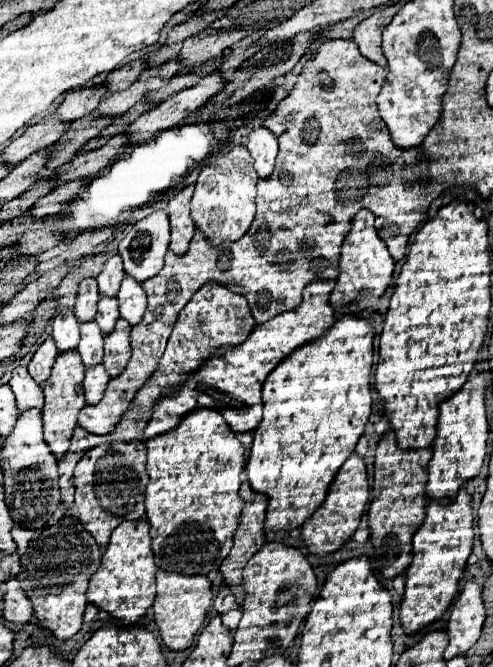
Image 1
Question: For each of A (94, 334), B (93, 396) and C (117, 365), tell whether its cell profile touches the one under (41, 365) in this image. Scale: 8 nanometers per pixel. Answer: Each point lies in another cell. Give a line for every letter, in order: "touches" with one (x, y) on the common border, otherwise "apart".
A: apart
B: apart
C: apart

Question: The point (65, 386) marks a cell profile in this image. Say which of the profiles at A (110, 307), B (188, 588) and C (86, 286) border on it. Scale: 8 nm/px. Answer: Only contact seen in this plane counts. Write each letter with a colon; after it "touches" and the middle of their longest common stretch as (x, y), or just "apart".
A: apart
B: apart
C: apart

